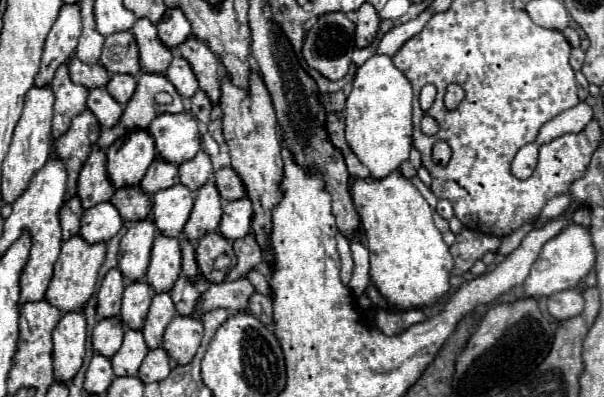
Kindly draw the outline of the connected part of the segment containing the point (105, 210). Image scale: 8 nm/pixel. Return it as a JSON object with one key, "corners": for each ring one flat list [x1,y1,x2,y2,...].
{"corners":[[106,201,106,203,98,203,84,211,80,235,88,243,110,241,122,229,122,225,124,225,124,221,122,221,118,209,110,201]]}

